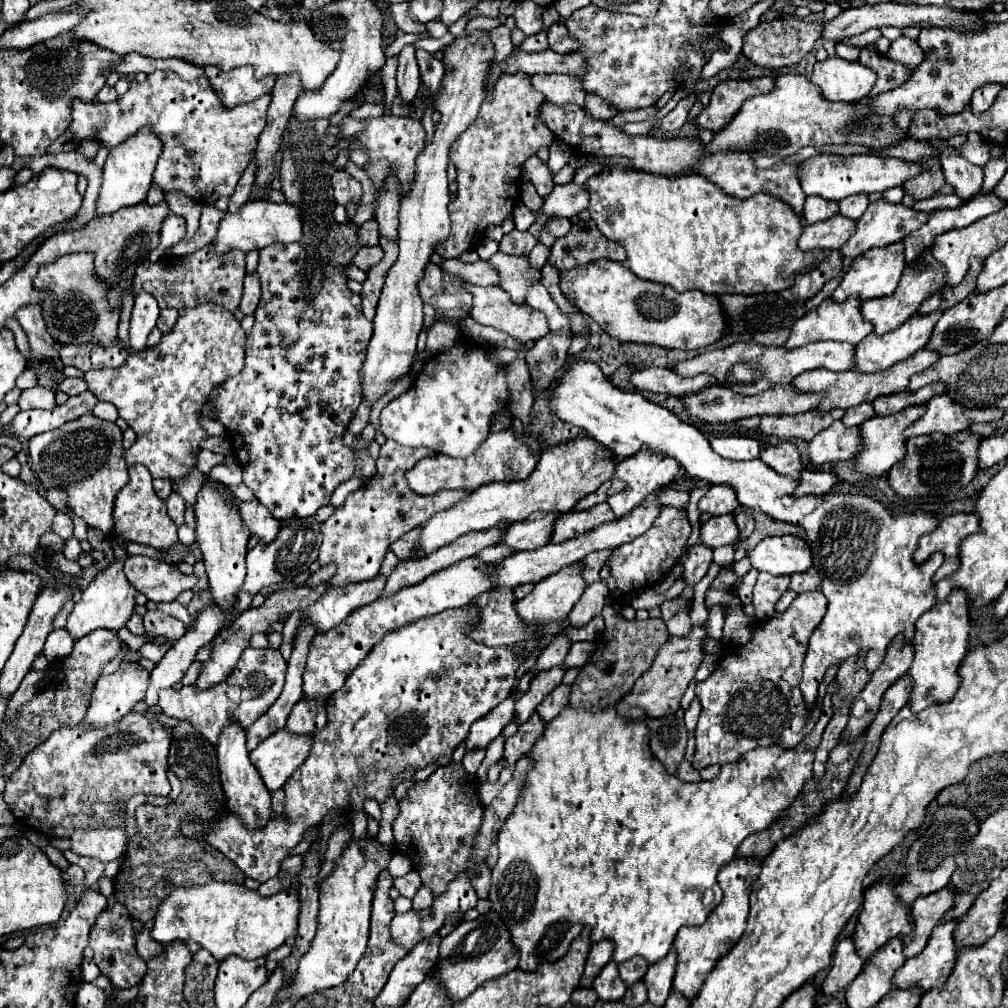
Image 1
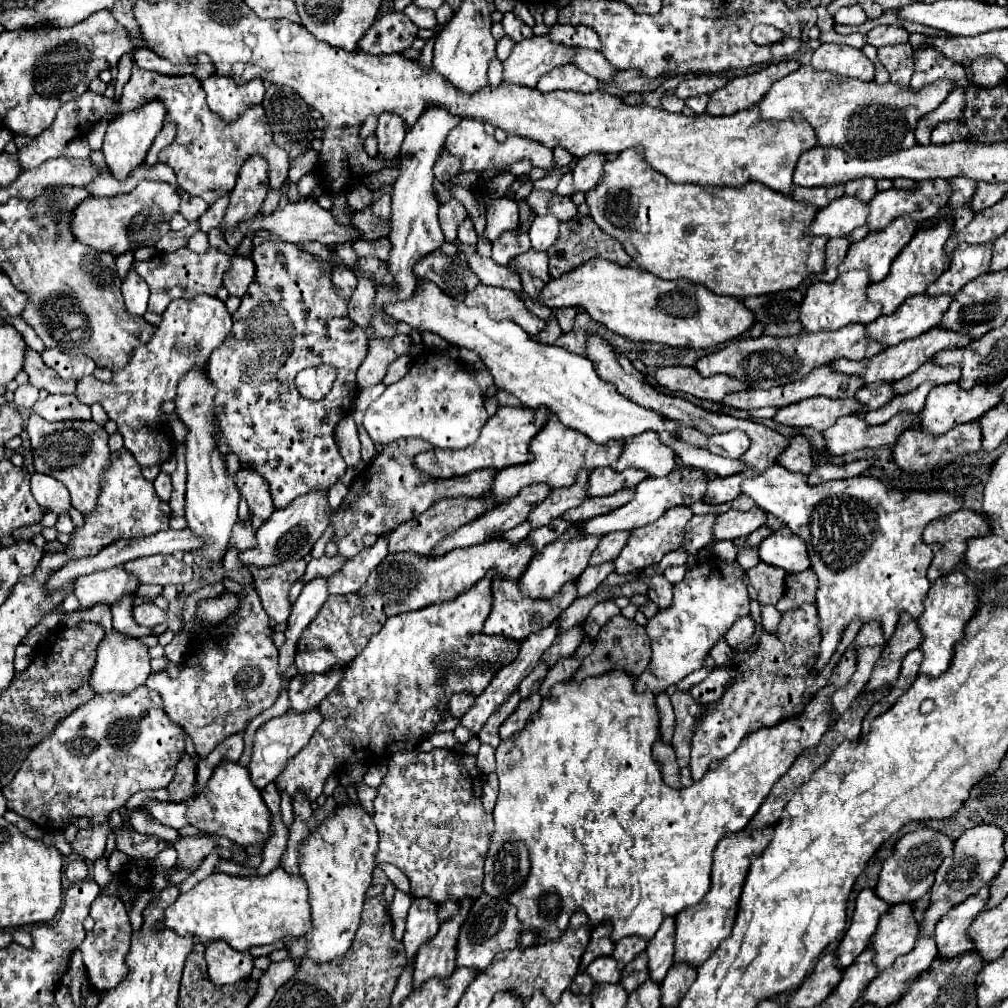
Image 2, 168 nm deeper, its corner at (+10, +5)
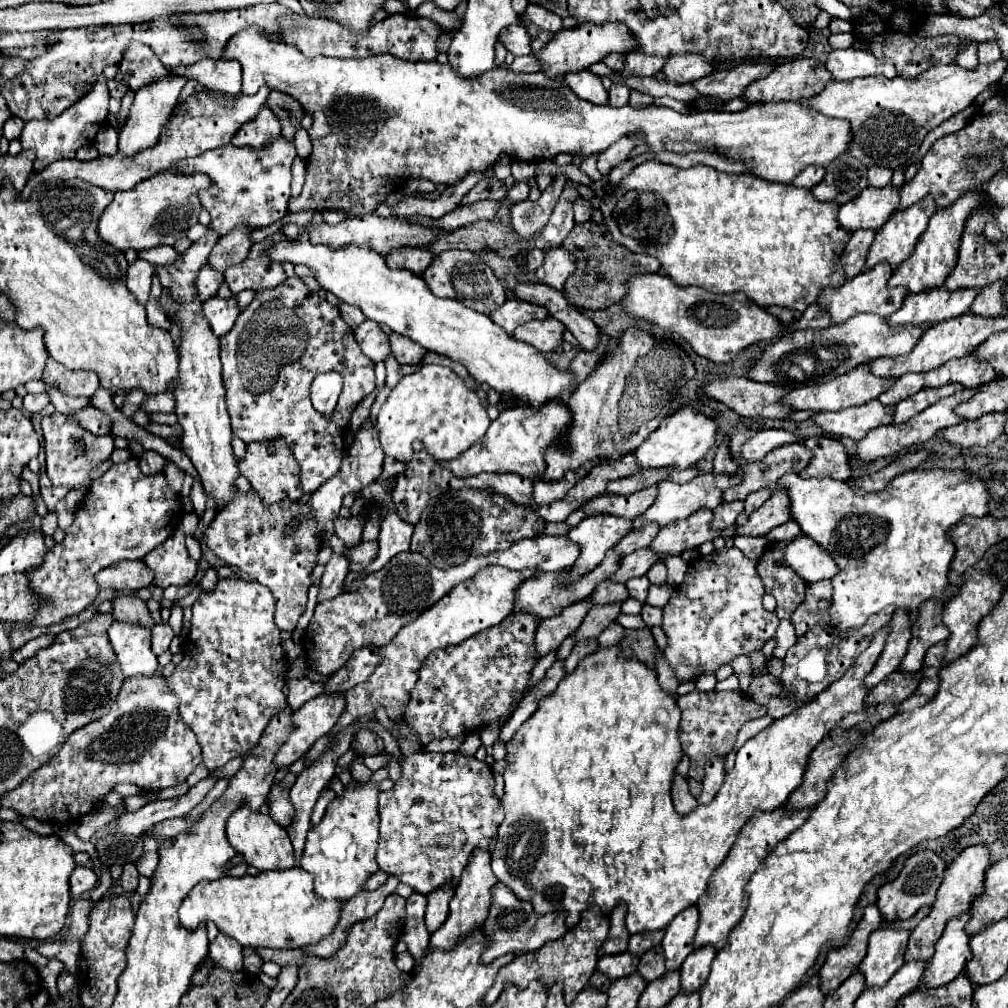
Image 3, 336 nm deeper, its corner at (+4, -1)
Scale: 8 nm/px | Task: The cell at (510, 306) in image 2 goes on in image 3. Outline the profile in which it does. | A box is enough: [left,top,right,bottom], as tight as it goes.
[513,318,563,352]

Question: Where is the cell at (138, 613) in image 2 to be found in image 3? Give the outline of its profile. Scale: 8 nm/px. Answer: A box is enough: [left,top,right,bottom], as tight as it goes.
[113,594,155,628]

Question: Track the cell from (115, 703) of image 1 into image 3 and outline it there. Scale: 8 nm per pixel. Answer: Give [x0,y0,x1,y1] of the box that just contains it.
[109,622,159,678]

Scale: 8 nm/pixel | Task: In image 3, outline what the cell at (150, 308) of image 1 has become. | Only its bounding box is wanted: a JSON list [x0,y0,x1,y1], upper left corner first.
[127,258,153,304]

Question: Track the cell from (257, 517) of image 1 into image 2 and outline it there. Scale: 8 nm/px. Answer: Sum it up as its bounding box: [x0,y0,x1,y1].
[235,468,275,520]

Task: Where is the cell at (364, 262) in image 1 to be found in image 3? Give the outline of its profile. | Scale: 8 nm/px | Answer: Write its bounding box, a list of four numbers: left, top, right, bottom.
[385,248,433,274]

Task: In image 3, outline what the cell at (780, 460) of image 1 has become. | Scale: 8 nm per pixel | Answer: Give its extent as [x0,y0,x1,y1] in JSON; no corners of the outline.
[799,436,849,480]

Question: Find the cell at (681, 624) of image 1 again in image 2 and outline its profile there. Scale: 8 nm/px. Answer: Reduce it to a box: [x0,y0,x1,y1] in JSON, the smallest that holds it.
[647,572,673,608]

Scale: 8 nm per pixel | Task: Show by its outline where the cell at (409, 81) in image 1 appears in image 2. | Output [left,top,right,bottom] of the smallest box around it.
[375,114,405,160]

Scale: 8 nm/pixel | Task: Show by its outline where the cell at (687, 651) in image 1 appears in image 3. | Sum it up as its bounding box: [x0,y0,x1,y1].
[663,548,779,682]

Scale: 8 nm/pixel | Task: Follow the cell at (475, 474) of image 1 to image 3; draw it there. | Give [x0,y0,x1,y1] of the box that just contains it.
[449,406,569,478]

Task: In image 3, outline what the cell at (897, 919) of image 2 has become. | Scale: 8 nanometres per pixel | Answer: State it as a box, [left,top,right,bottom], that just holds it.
[859,928,909,986]

